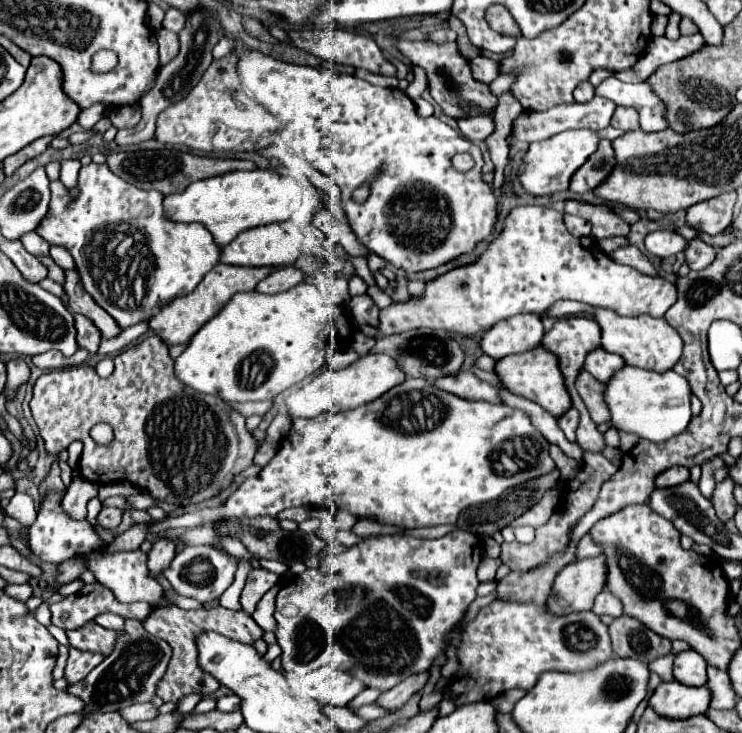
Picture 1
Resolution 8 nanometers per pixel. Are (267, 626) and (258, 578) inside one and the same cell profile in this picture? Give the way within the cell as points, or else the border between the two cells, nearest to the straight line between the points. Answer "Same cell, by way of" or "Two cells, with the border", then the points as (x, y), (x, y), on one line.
Two cells, with the border (252, 615), (257, 610), (258, 602), (261, 602), (261, 599), (275, 585), (280, 584)

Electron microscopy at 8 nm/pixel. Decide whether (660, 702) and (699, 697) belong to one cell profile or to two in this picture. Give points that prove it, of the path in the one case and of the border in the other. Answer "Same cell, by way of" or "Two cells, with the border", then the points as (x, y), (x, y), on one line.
Same cell, by way of (671, 708)

